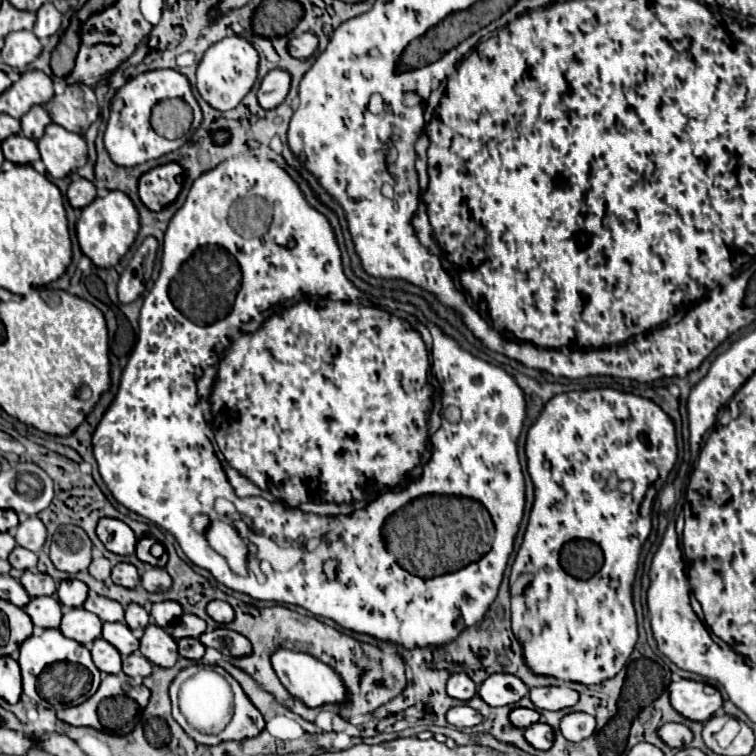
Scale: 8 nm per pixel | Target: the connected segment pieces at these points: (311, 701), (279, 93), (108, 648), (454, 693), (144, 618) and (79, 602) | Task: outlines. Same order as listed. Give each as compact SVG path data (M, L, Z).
M278 649L272 655L272 665L274 665L278 679L288 689L288 693L292 697L300 699L310 709L318 709L318 707L324 707L330 703L334 703L334 705L350 703L350 693L348 693L348 687L344 685L342 677L330 665L326 665L324 661L320 661L318 657L314 657L310 653L296 653L296 651L288 651L288 649Z
M272 69L260 83L258 89L258 103L262 109L274 109L278 107L290 89L290 77L284 73L284 69Z
M98 637L94 641L90 653L92 653L92 659L94 659L94 663L96 663L96 667L100 671L112 673L112 675L122 671L122 657L120 657L120 653L108 641L104 641L102 637Z
M456 673L448 679L448 695L458 701L468 701L476 695L476 685L466 673Z
M132 603L126 607L126 625L140 637L142 631L146 629L146 625L150 623L150 615L146 613L144 607Z
M66 579L58 585L56 595L64 607L70 607L70 609L82 607L86 601L86 595L88 595L88 587L78 579Z

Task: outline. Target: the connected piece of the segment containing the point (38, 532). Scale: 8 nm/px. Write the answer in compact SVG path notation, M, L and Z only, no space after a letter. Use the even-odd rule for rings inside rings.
M28 517L16 527L16 543L28 551L38 553L46 541L46 527L38 517Z

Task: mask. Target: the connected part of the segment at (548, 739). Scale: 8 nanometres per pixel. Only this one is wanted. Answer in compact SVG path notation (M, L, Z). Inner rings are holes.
M536 723L536 725L530 725L528 729L524 729L524 737L526 741L534 747L534 749L550 749L552 743L554 743L554 731L550 725L546 723Z

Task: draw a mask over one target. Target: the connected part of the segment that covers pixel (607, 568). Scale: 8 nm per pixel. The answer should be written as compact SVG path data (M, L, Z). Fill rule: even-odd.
M602 387L602 389L586 389L586 391L570 391L570 393L562 393L552 397L546 405L544 411L540 413L538 421L530 427L528 431L528 439L526 439L526 457L528 457L528 473L534 481L534 505L532 505L532 513L530 513L530 521L528 521L528 529L524 535L524 541L518 549L518 555L514 559L512 565L512 575L510 579L516 581L522 573L532 573L534 579L532 583L526 587L526 591L520 597L512 597L512 631L516 635L516 639L522 645L522 653L524 653L524 663L528 665L528 669L534 675L548 675L548 677L556 677L560 681L574 681L574 683L584 683L584 685L594 685L594 683L602 683L606 679L612 679L628 661L628 657L634 651L634 645L638 641L638 625L636 625L636 611L634 611L634 603L632 603L632 583L636 577L636 569L638 569L638 559L640 559L640 551L644 541L650 535L650 519L640 515L640 503L648 491L648 487L656 487L660 489L660 485L666 481L670 469L676 463L676 455L678 455L678 447L676 447L676 431L674 431L674 423L672 419L668 419L668 415L650 399L632 395L632 393L622 393L610 387ZM608 473L616 473L618 481L632 481L634 487L630 493L622 493L620 489L606 489L606 481L608 481ZM588 537L590 541L598 543L600 549L604 551L604 565L602 569L588 581L580 581L580 579L572 579L562 566L560 565L559 553L564 543L572 541L572 539L582 539Z

